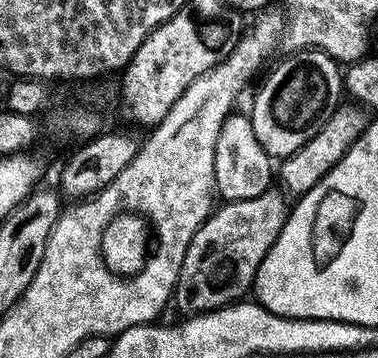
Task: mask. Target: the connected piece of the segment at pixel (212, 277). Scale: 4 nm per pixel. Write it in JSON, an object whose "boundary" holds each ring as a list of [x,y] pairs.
{"boundary":[[[279,187],[269,188],[256,199],[229,201],[210,216],[188,248],[176,287],[175,307],[193,315],[215,312],[241,301],[254,288],[258,270],[277,244],[291,216],[289,195]]]}

